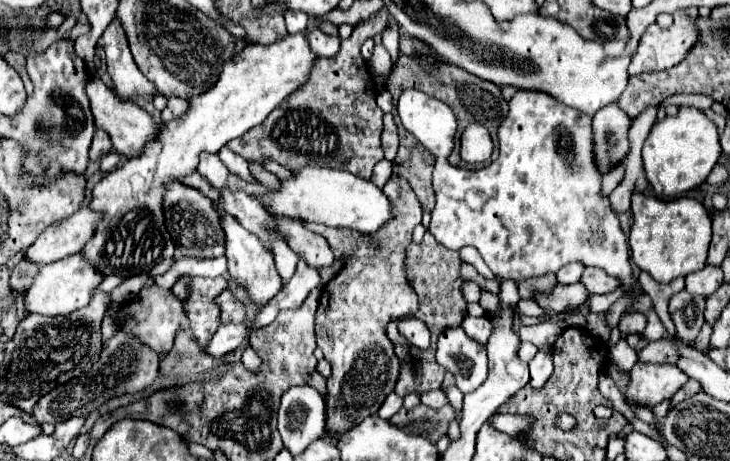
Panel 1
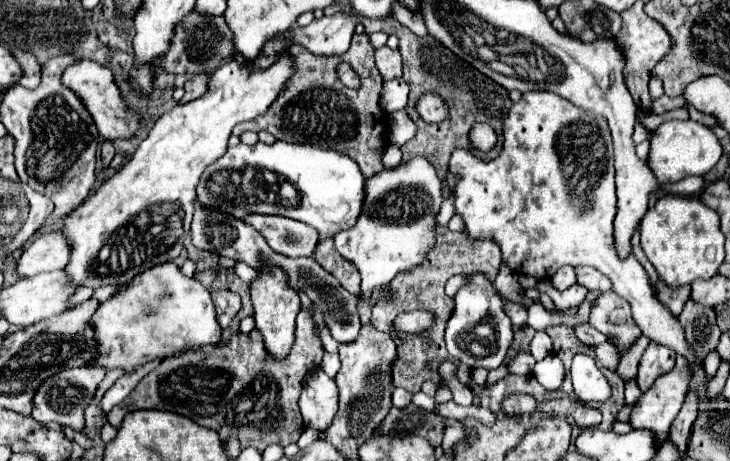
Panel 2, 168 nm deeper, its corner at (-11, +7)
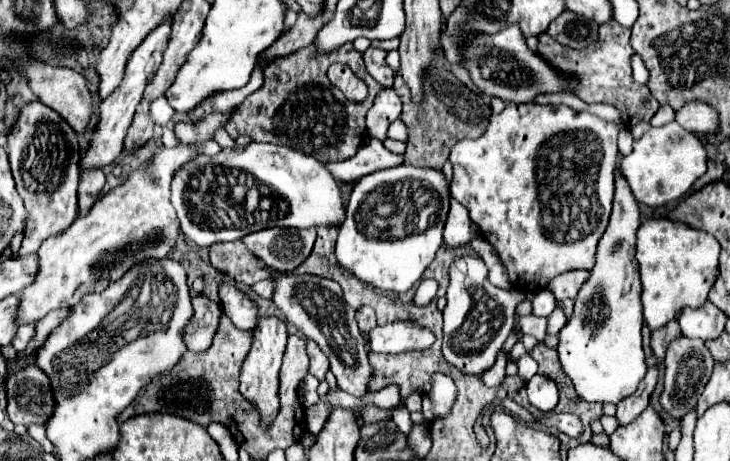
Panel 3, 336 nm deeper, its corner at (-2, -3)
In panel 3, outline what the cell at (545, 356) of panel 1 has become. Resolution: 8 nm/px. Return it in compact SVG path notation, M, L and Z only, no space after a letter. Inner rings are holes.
M535 374L529 382L527 382L527 394L529 394L529 402L541 410L541 412L551 412L557 406L557 384L541 374Z

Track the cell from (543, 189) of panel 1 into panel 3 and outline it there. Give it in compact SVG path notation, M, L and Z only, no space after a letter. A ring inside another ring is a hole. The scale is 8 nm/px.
M507 104L507 108L501 114L491 116L491 122L485 130L485 134L477 140L461 140L449 156L449 162L453 164L453 180L451 180L451 196L461 202L469 210L469 218L473 224L477 224L479 232L483 238L495 246L501 262L505 264L509 272L511 286L515 290L525 290L525 292L537 292L543 286L547 286L555 276L565 274L569 270L587 270L591 272L595 266L595 250L597 242L603 236L609 214L611 214L611 200L613 200L613 172L617 166L617 128L611 122L605 122L593 114L587 112L575 112L569 106L553 106L553 104Z

